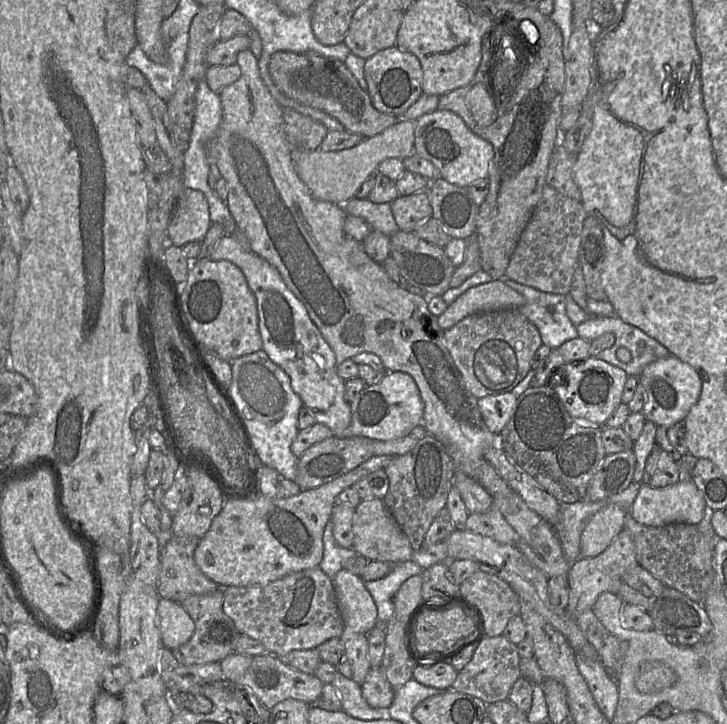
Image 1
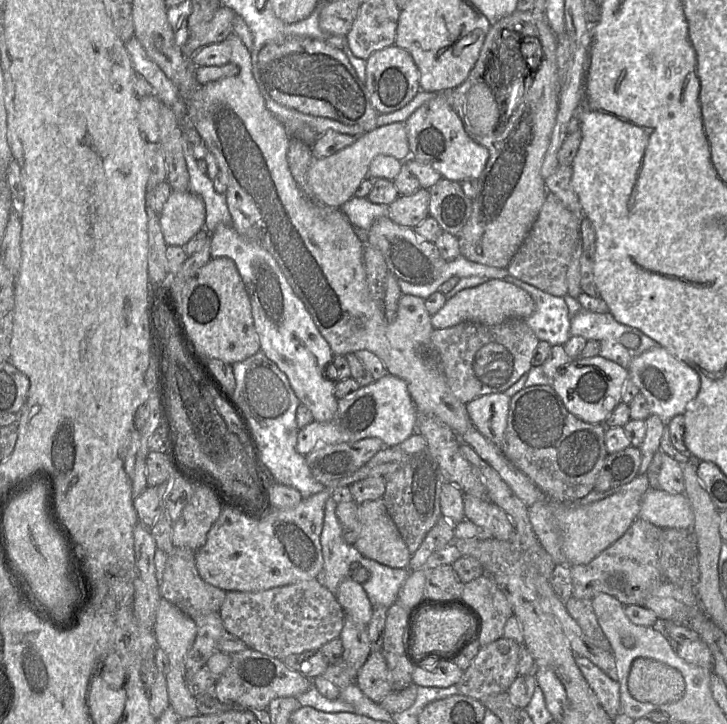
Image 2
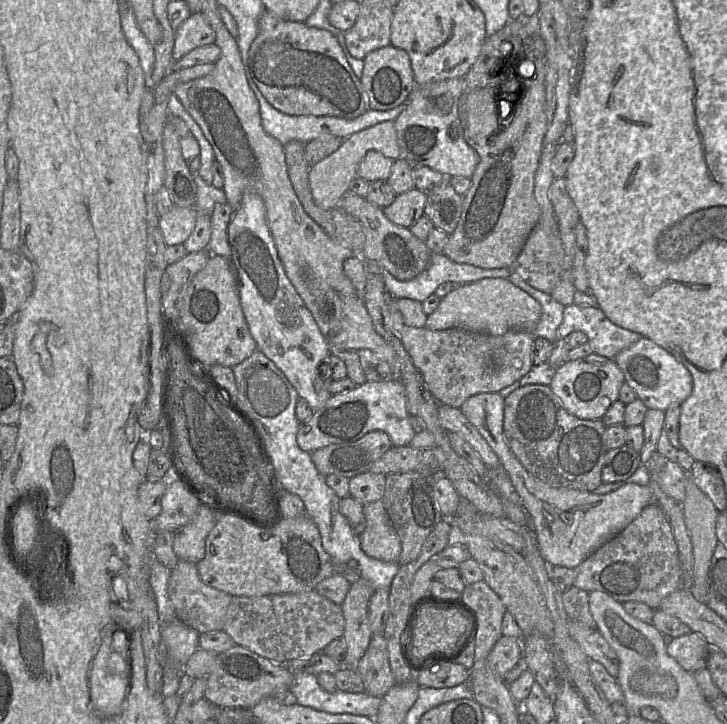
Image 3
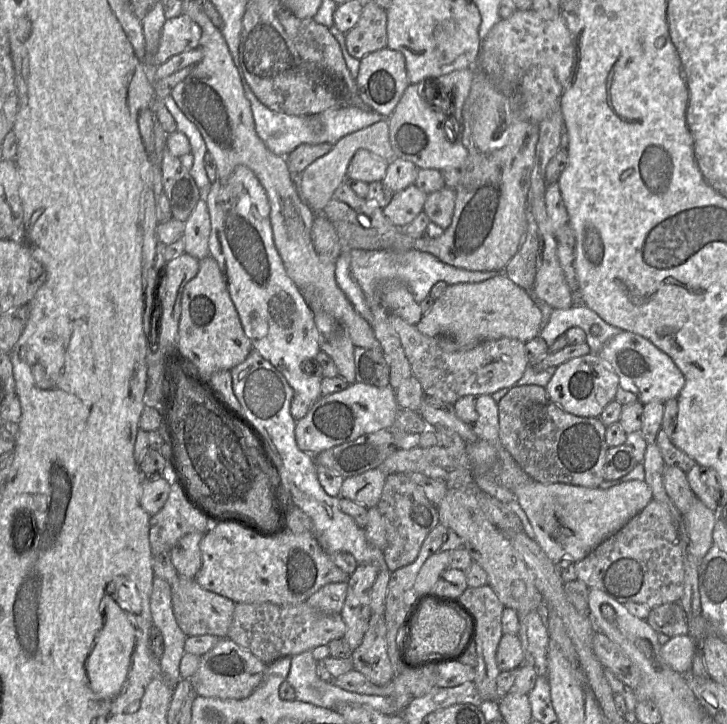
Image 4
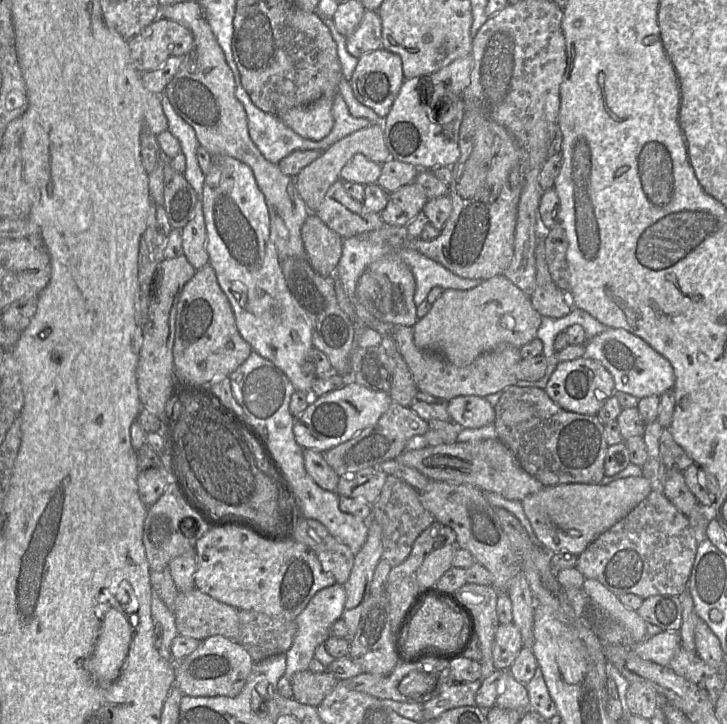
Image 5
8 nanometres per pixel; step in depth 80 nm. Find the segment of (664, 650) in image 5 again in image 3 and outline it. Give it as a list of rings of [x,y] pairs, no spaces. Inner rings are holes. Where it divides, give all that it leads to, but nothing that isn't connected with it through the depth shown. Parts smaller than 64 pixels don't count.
[[[692,632],[678,638],[667,646],[667,653],[689,673],[707,667],[711,647],[698,633]]]

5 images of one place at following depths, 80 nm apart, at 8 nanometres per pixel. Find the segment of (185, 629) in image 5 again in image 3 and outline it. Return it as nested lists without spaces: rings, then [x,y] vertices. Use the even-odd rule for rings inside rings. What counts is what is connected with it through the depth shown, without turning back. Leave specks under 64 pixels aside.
[[[178,560],[168,580],[168,596],[174,607],[176,619],[199,634],[223,630],[224,617],[232,596],[202,582],[196,564]]]

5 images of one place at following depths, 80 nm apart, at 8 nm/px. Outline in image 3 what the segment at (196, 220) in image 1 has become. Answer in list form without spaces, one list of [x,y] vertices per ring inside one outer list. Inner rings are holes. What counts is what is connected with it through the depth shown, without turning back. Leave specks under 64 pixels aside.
[[[172,206],[171,210],[165,215],[159,217],[159,226],[162,237],[167,246],[183,244],[193,232],[198,211],[194,207]]]

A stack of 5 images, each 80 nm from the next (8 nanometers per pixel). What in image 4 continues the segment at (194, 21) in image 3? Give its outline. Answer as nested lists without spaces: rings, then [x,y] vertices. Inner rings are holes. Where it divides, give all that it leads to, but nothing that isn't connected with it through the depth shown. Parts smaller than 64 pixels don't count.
[[[186,15],[166,19],[152,64],[160,66],[172,56],[199,46],[201,27]]]

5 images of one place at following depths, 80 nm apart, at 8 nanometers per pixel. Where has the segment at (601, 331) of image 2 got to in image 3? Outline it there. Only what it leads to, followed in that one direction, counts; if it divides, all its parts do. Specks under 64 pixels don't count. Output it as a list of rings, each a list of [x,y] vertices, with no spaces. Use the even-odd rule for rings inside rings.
[[[566,306],[563,321],[557,331],[557,339],[580,331],[587,335],[595,354],[615,361],[616,356],[642,338],[643,335],[612,323],[599,307]]]

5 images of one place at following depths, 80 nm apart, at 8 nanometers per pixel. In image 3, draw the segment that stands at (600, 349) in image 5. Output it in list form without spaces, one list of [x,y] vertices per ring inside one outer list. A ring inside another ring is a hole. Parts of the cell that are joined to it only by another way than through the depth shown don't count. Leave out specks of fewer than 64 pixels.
[[[642,338],[620,352],[615,362],[624,374],[625,382],[648,409],[666,411],[670,406],[681,406],[691,395],[693,377],[689,370],[672,354],[648,338]]]

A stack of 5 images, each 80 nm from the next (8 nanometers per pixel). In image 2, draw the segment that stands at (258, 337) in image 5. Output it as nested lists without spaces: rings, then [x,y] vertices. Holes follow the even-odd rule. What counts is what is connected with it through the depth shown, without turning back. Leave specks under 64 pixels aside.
[[[220,224],[210,233],[210,247],[211,258],[228,257],[236,265],[251,303],[260,350],[287,376],[295,395],[310,410],[315,421],[332,420],[338,409],[338,399],[335,396],[335,382],[325,377],[324,370],[328,364],[332,363],[334,354],[303,302],[292,290],[276,260],[262,246],[242,237],[232,225]]]

